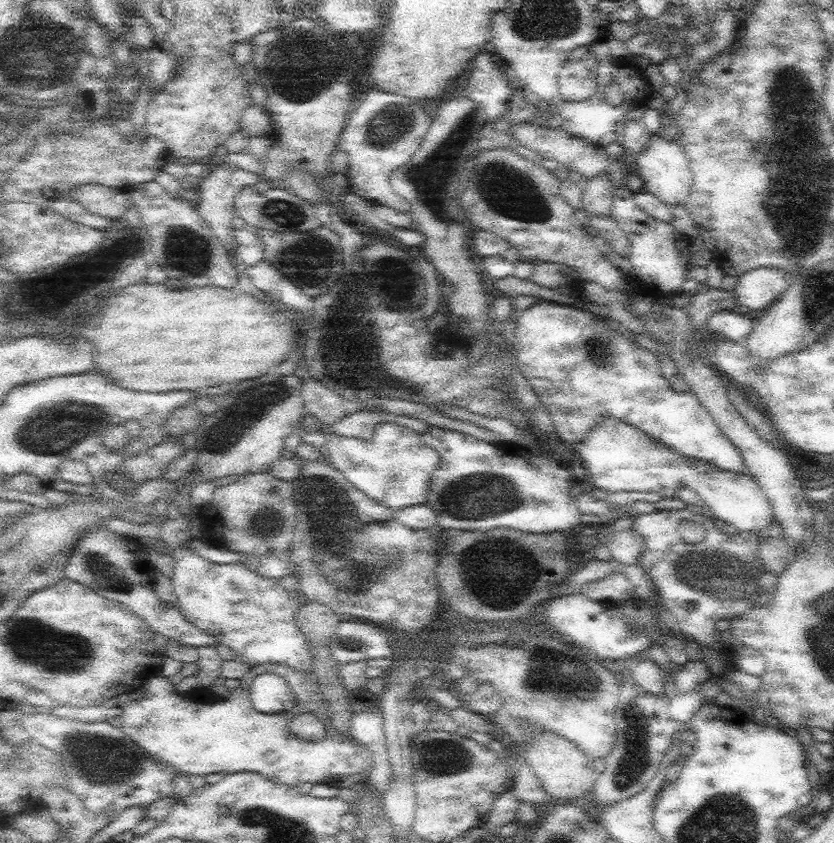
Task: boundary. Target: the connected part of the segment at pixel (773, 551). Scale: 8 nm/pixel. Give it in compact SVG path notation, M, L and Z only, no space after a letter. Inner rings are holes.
M762 537L759 539L758 558L770 573L779 576L794 559L794 553L785 538Z

